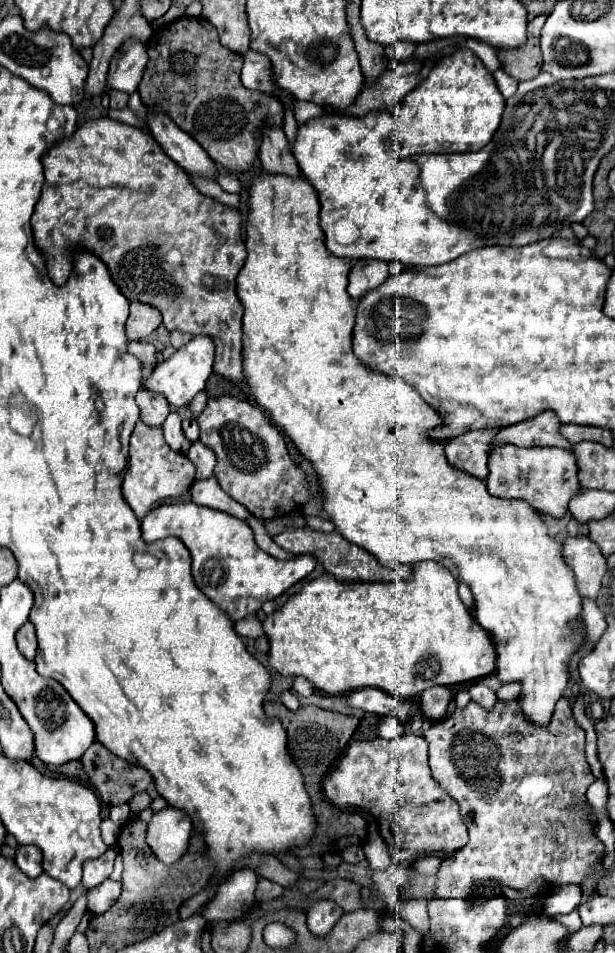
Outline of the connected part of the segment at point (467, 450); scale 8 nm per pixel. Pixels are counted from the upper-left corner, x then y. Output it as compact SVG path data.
M499 429L489 431L467 431L455 439L451 439L445 445L445 455L449 465L459 467L463 473L469 473L471 477L487 477L489 469L485 467L487 447L493 433Z

